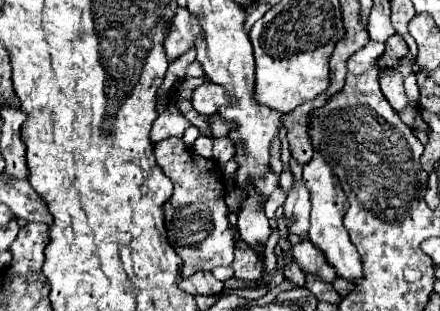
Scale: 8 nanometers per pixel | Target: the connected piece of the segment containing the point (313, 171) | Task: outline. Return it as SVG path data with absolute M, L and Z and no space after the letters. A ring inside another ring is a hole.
M318 150L314 152L312 160L302 166L302 170L304 170L304 182L306 182L308 190L310 190L310 202L312 202L308 238L312 240L314 246L318 246L324 252L324 256L334 266L334 270L336 270L336 274L340 278L350 280L350 282L362 278L360 254L356 252L356 248L350 242L350 236L348 236L348 232L344 230L344 224L342 224L342 218L344 218L344 214L348 210L348 200L346 200L346 194L342 190L340 180L332 174L330 164L326 162L326 158Z

